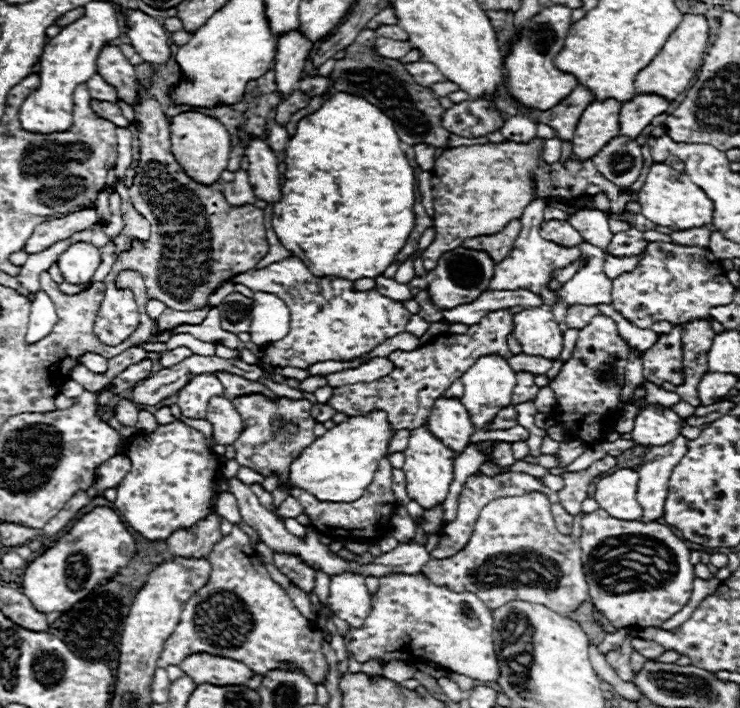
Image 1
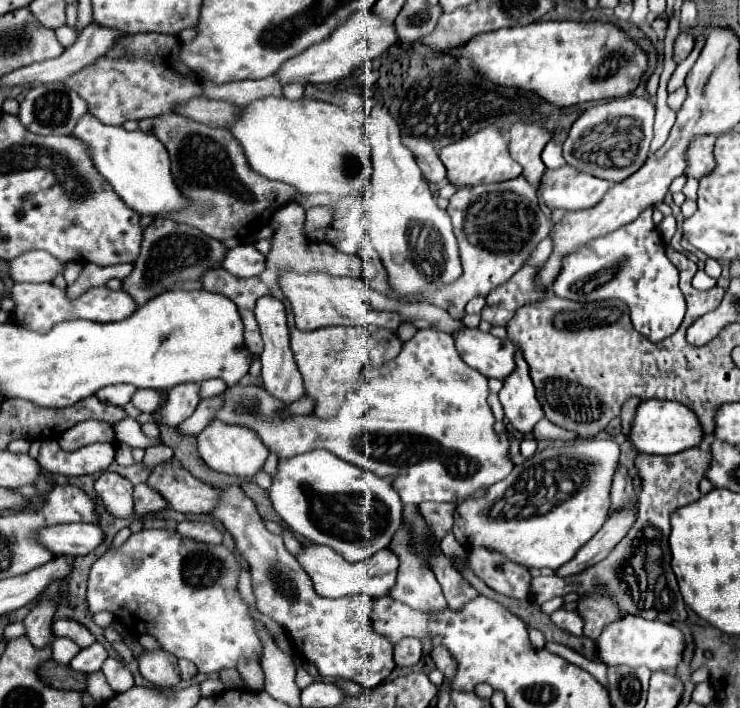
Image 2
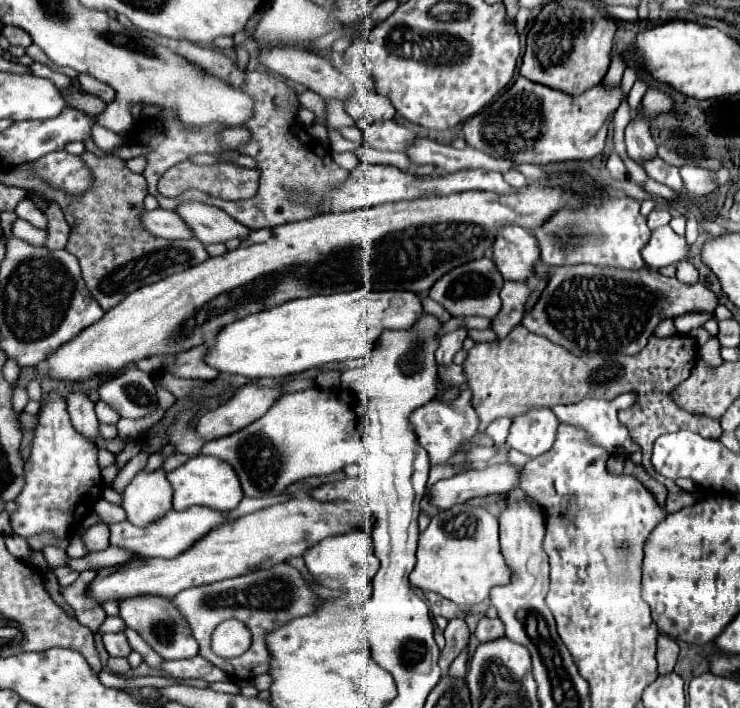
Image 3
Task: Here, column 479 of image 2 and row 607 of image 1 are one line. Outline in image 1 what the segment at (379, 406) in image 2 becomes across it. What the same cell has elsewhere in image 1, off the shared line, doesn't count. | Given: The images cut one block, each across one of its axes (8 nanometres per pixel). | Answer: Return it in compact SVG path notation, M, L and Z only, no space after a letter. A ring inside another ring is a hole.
M388 574L378 578L378 584L378 592L372 596L370 616L364 620L362 628L350 626L348 634L344 636L346 654L354 656L360 664L376 660L382 666L392 660L426 658L444 670L470 676L480 682L494 682L498 678L500 670L492 642L494 616L492 610L474 592L452 592L446 586L432 584L422 574Z

